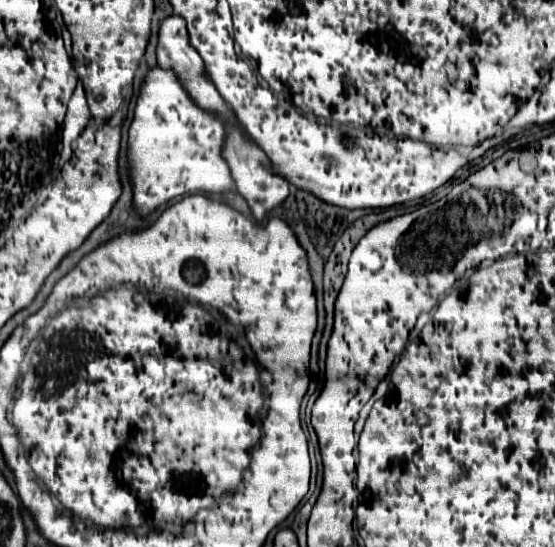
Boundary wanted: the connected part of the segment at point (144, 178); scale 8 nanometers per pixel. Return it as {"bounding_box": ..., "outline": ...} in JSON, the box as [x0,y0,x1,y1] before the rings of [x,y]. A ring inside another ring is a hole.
{"bounding_box":[128,67,234,215],"outline":[[[160,67],[152,69],[144,79],[136,103],[128,141],[136,211],[140,215],[148,215],[158,205],[194,191],[232,191],[234,183],[230,169],[222,159],[222,141],[224,129],[220,119],[216,119],[216,115],[208,115],[208,111],[200,111],[170,71]]]}

